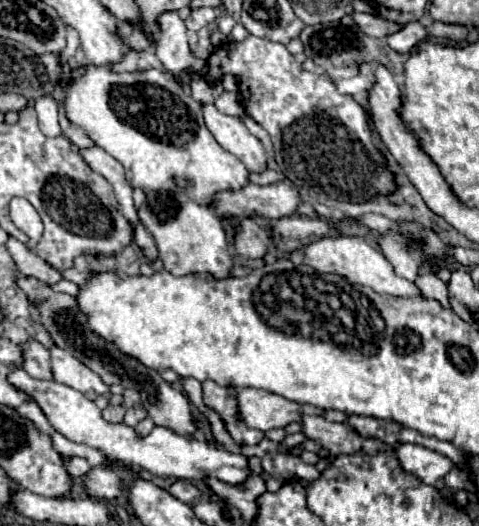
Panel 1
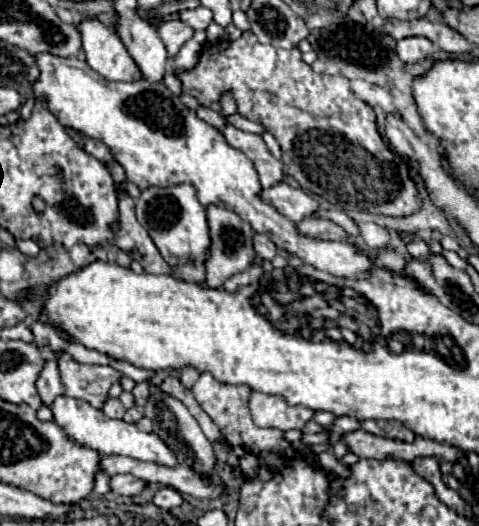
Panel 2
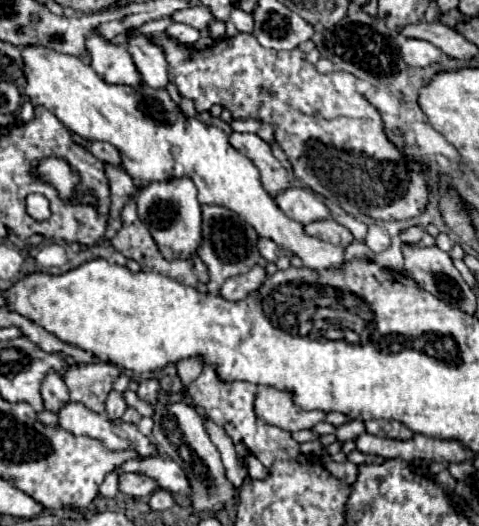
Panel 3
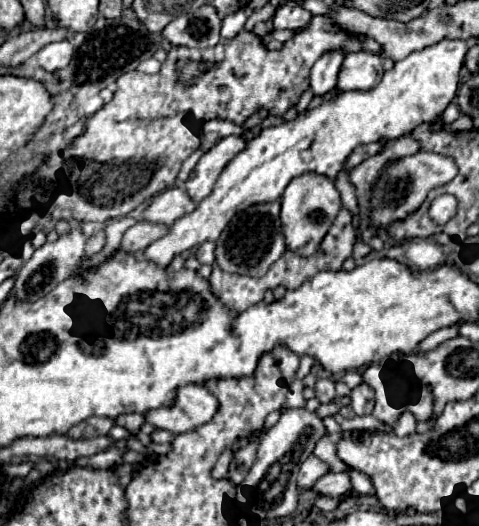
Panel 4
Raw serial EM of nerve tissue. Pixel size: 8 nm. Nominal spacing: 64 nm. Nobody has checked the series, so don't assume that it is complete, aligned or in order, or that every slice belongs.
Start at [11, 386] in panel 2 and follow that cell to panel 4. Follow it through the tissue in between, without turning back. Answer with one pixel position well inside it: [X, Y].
[455, 369]

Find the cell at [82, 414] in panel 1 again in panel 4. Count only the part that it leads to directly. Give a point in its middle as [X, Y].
[406, 423]

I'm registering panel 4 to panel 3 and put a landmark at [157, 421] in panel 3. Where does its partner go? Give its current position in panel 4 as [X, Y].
[321, 421]

